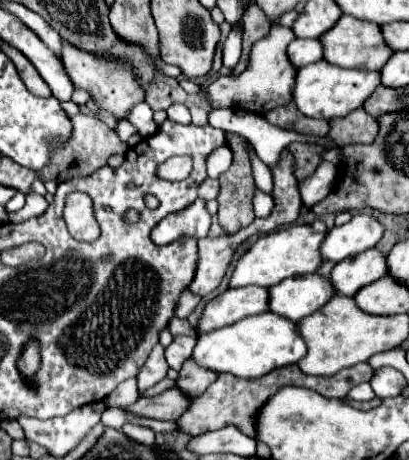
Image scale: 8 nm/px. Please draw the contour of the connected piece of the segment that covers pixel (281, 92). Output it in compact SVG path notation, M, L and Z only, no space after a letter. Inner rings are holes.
M271 27L271 33L257 41L251 51L251 61L249 67L239 75L239 77L219 77L215 83L211 83L207 89L199 87L193 81L181 79L179 85L185 91L203 91L209 95L213 107L239 107L247 111L259 111L265 113L267 109L273 109L277 105L285 105L293 99L293 85L297 77L297 69L291 65L287 57L287 45L295 39L295 33L291 27Z

